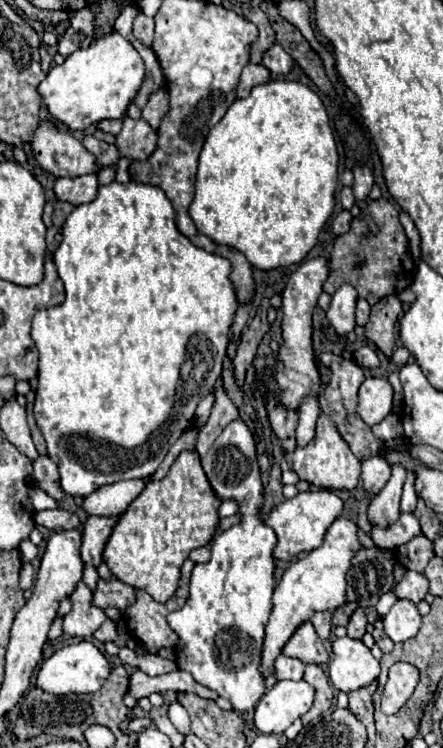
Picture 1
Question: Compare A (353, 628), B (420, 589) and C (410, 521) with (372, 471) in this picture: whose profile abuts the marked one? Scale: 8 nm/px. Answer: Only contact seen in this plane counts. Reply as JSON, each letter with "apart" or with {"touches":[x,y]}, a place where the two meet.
{"A":"apart","B":"apart","C":"apart"}

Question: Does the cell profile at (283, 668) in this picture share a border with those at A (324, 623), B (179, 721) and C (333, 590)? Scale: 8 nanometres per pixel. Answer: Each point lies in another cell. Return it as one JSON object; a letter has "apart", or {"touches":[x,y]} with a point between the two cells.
{"A":"apart","B":"apart","C":{"touches":[274,663]}}

